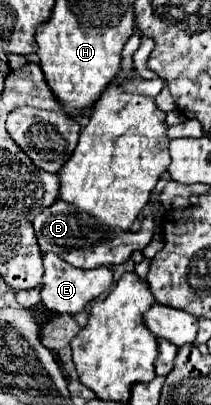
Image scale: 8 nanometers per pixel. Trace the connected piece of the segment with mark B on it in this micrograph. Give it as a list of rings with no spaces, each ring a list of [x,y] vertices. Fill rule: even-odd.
[[[56,200],[50,208],[46,208],[34,218],[34,230],[40,250],[44,254],[54,252],[76,268],[98,268],[126,262],[134,250],[144,250],[150,244],[152,228],[154,218],[152,212],[146,210],[142,218],[142,228],[138,232],[120,232],[118,228],[104,228],[104,224],[96,224],[96,220],[88,216],[88,212],[80,212],[80,208],[64,200]]]

